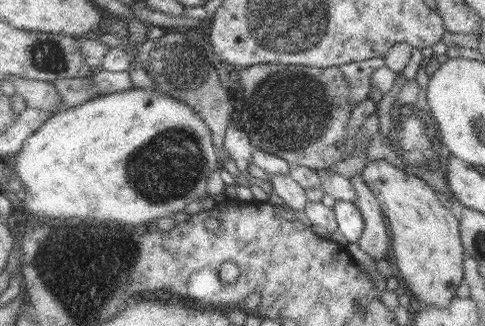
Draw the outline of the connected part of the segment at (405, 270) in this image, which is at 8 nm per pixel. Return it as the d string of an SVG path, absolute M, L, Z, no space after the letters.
M370 160L361 171L362 180L380 203L391 233L390 251L396 259L407 291L425 306L444 309L452 303L464 276L465 250L460 223L442 205L435 190L421 178L385 160Z

